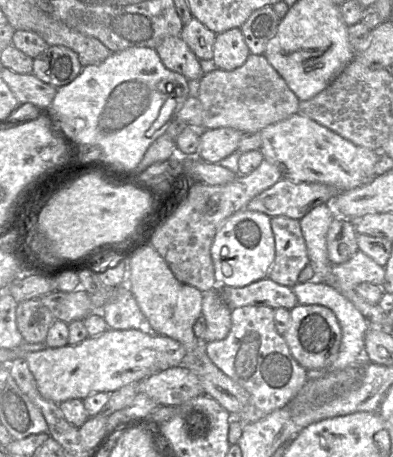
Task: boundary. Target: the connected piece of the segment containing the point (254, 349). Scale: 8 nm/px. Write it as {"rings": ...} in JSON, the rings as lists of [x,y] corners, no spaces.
{"rings":[[[247,305],[232,309],[232,325],[228,335],[222,340],[206,344],[206,352],[210,360],[249,393],[247,405],[237,416],[233,416],[233,418],[238,418],[243,425],[259,421],[287,405],[307,382],[307,370],[294,359],[285,339],[276,330],[274,312],[274,309],[266,306]]]}

